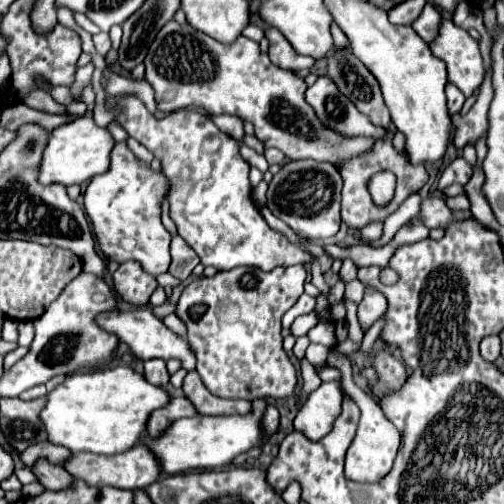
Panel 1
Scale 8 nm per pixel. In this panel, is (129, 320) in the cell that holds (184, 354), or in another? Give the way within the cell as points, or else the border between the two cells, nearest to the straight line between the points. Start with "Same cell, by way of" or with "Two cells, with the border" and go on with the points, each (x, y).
Same cell, by way of (156, 338)

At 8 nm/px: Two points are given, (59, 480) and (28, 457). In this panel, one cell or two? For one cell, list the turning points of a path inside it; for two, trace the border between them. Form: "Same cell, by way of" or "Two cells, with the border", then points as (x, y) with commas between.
Two cells, with the border (32, 468), (32, 465), (39, 458), (42, 457), (45, 457), (46, 459), (48, 459), (48, 461), (51, 461), (56, 465), (63, 466)

